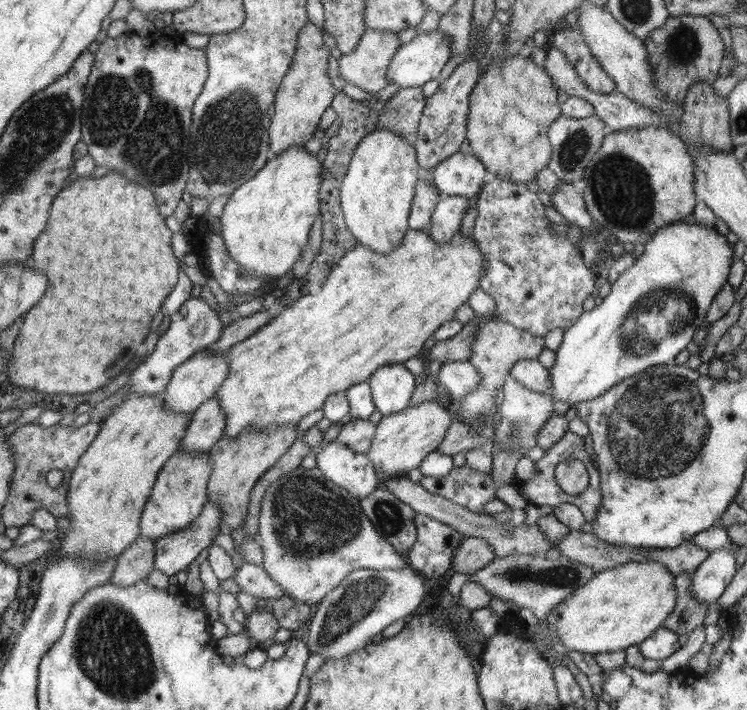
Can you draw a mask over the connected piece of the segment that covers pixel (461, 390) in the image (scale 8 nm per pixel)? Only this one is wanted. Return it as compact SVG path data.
M468 361L448 362L442 364L435 381L439 382L456 401L478 389L480 376L478 376L476 368Z

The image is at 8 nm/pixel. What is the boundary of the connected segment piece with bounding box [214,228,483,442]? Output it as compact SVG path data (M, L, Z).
M408 229L400 244L387 255L357 244L332 267L317 294L292 301L278 316L248 338L224 353L228 375L214 394L220 410L226 414L224 438L234 440L242 430L264 430L268 426L298 426L302 418L322 410L328 396L346 392L360 382L367 382L382 366L404 364L425 352L424 342L439 326L455 318L456 310L479 287L483 258L477 242L462 233L439 243L424 229Z

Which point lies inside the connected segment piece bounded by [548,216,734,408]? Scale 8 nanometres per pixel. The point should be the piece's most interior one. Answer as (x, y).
(649, 316)

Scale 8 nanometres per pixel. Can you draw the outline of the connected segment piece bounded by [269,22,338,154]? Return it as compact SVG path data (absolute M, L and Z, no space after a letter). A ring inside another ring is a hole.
M308 22L299 30L291 67L282 78L275 94L274 116L269 126L269 145L274 154L284 154L283 150L294 145L304 146L317 130L323 112L331 106L338 91L330 78L330 57L329 48L324 45L322 39L321 29Z

